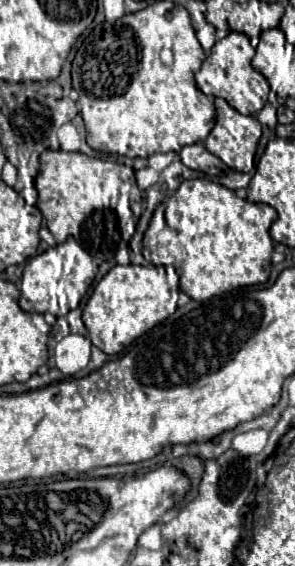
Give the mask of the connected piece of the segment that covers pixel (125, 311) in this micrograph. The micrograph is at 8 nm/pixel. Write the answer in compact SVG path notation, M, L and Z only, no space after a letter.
M115 265L95 285L83 309L83 323L91 343L107 355L121 353L129 343L176 311L179 292L179 275L173 266Z

